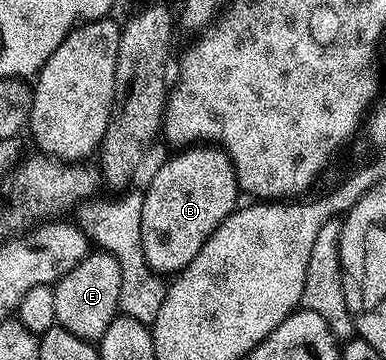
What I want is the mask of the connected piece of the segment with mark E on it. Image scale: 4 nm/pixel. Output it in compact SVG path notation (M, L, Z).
M104 250L90 251L60 280L52 285L55 302L55 320L71 334L83 340L99 342L107 334L107 326L119 314L119 262Z

